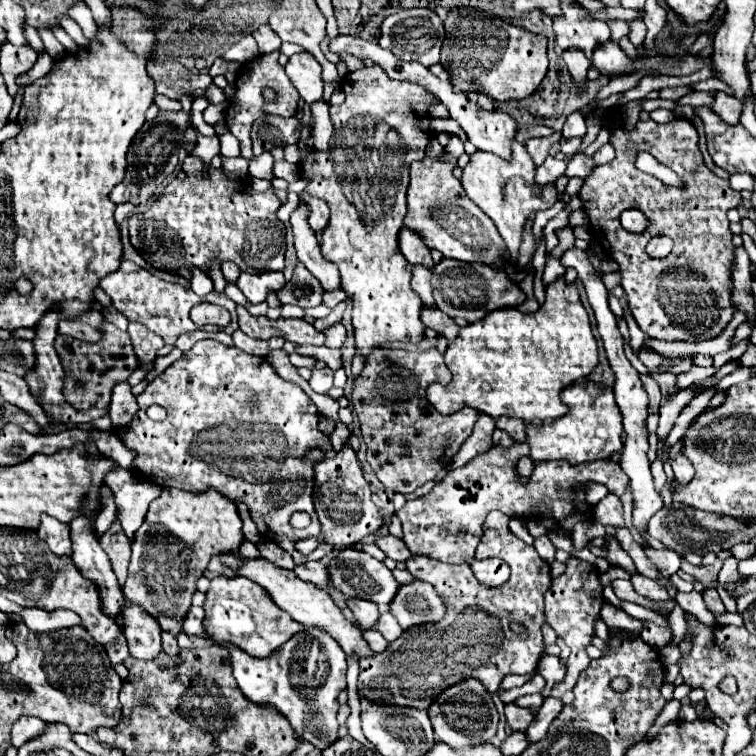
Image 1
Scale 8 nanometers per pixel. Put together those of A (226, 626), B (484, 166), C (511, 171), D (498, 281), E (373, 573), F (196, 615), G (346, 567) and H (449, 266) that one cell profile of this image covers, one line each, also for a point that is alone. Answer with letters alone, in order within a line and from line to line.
A
B C
D H
E G
F

